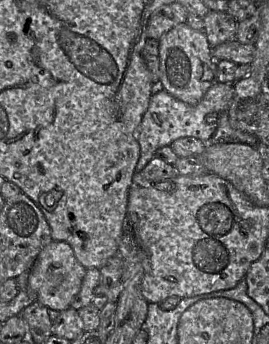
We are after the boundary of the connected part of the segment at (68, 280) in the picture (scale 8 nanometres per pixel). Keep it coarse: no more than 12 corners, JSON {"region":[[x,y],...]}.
{"region":[[53,240],[30,269],[27,290],[49,310],[70,308],[86,270]]}

